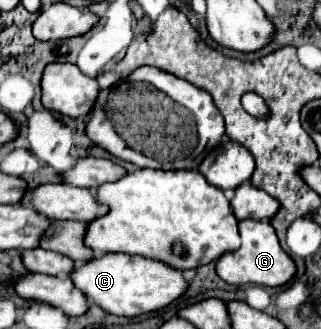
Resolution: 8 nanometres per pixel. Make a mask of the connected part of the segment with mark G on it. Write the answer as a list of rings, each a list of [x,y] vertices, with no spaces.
[[[243,220],[239,224],[241,232],[241,248],[235,252],[227,252],[217,260],[217,274],[231,286],[247,286],[247,284],[257,284],[257,286],[283,286],[289,280],[293,280],[297,266],[291,260],[291,256],[281,248],[277,234],[273,226],[263,220]]]

